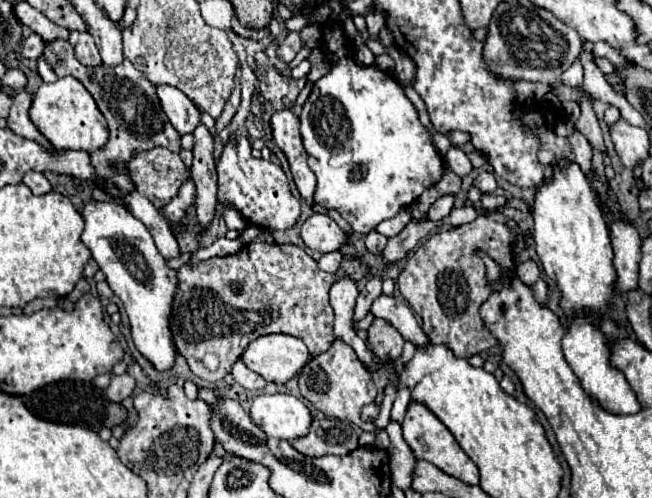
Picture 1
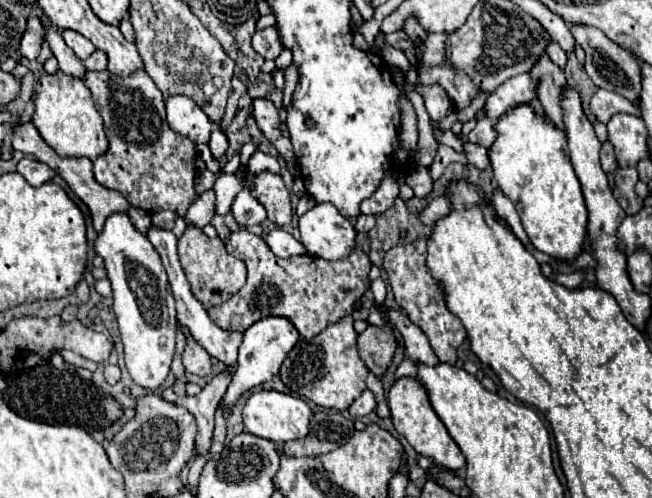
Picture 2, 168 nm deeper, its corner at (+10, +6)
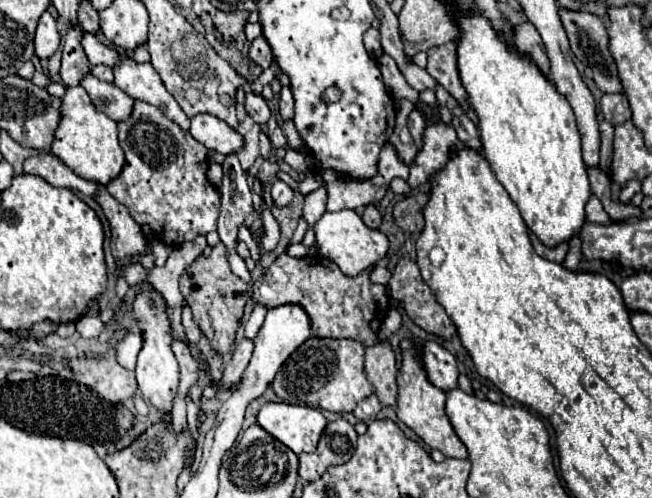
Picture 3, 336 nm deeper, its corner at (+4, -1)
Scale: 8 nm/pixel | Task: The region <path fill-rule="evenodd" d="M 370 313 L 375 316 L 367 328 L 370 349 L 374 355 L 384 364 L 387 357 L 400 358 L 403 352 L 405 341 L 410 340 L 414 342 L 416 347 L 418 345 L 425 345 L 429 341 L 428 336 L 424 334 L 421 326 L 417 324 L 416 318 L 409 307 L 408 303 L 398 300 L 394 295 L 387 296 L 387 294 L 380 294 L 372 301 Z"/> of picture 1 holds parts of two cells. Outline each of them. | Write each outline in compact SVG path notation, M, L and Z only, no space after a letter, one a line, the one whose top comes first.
M380 294L372 301L370 313L376 318L382 317L393 324L401 332L405 341L414 342L418 345L425 345L429 341L421 326L417 324L416 318L408 303L398 300L394 295Z
M375 317L367 331L370 349L383 364L387 361L387 357L401 357L405 338L393 324L389 324L389 321L382 317Z

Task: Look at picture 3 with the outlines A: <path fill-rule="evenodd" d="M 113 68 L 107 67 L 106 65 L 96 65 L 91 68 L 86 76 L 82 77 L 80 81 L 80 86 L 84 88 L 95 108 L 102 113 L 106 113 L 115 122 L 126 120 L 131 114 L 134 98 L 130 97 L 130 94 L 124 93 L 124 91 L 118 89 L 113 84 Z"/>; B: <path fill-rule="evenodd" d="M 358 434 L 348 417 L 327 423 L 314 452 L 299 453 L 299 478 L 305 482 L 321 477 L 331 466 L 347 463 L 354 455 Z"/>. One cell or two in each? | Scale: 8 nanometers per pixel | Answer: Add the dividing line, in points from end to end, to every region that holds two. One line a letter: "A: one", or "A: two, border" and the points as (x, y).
A: two, border (89, 73), (91, 72), (101, 80), (112, 82)
B: one

